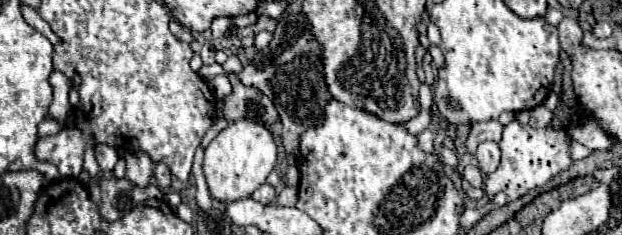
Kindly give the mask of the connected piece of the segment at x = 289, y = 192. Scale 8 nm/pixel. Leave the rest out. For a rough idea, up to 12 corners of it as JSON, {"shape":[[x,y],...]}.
{"shape":[[283,187],[277,203],[293,207],[297,203],[297,187]]}

